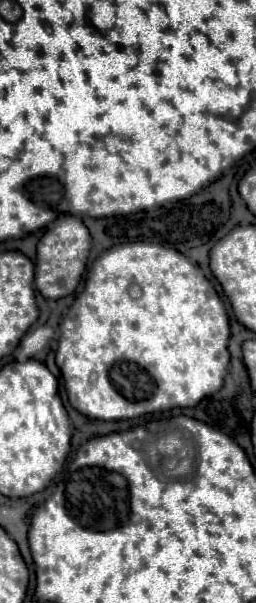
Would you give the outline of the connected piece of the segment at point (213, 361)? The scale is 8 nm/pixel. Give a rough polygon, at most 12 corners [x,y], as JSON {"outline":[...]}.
{"outline":[[104,252],[60,324],[74,410],[224,384],[230,324],[184,254]]}

